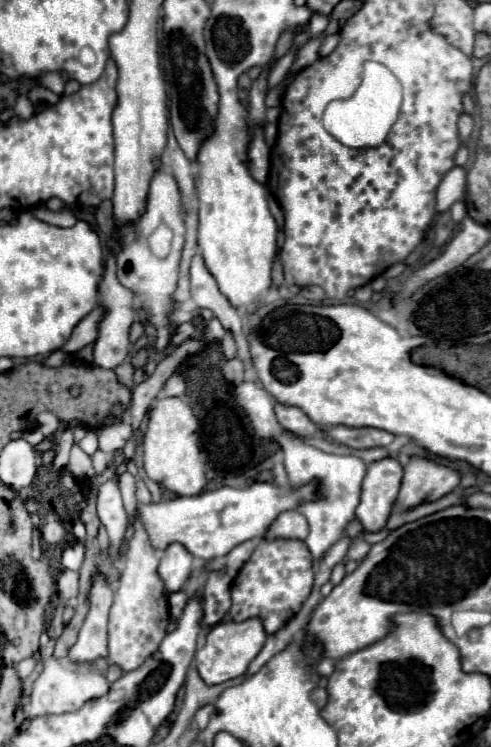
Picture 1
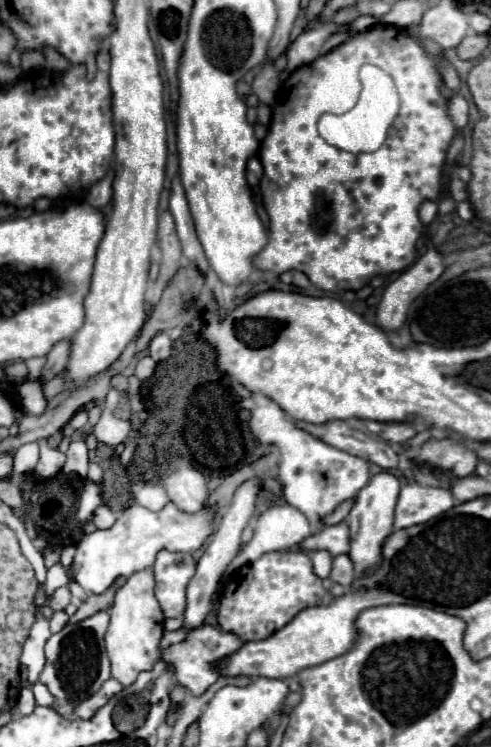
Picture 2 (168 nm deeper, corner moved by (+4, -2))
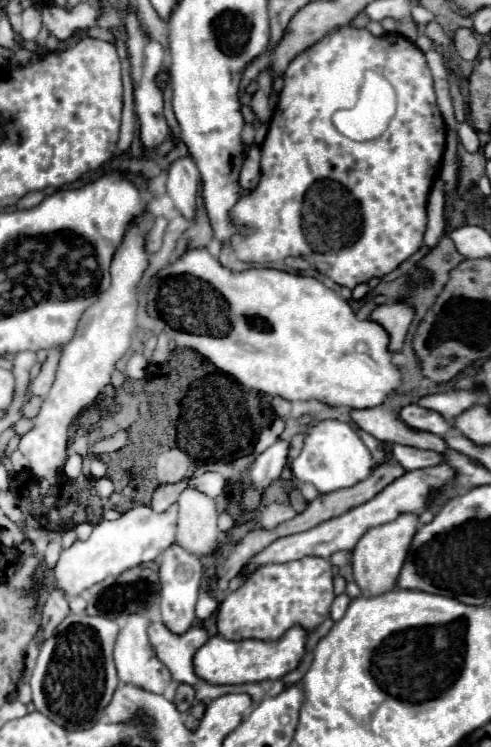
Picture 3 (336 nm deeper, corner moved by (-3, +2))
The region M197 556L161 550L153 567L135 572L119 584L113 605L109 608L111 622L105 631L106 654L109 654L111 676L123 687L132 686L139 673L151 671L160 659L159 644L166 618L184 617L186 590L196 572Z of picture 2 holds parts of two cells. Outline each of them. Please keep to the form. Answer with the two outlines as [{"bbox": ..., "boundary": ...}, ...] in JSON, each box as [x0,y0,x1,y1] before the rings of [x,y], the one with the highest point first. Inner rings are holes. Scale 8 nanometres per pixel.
[{"bbox":[153,550,197,618],"boundary":[[[161,550],[153,567],[154,593],[164,618],[184,617],[187,607],[186,590],[196,572],[197,556]]]},{"bbox":[105,569,166,687],"boundary":[[[143,569],[126,577],[119,584],[113,605],[109,608],[111,622],[105,631],[106,654],[109,654],[111,676],[123,687],[132,686],[139,673],[151,671],[160,659],[159,644],[164,634],[163,623],[166,618],[154,593],[154,573],[151,569]]]}]

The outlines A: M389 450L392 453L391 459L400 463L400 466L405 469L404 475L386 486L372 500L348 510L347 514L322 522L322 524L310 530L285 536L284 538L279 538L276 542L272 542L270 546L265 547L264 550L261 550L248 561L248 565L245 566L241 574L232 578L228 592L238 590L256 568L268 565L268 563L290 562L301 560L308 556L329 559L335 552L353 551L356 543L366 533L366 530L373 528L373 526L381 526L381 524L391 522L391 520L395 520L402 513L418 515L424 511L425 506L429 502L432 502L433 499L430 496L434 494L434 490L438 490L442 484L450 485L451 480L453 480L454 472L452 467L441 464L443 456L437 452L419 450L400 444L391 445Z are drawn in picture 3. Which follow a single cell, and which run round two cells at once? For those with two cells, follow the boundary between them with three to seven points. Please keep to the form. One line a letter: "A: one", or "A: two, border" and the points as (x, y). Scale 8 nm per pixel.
A: two, border (440, 464), (422, 468), (405, 471)

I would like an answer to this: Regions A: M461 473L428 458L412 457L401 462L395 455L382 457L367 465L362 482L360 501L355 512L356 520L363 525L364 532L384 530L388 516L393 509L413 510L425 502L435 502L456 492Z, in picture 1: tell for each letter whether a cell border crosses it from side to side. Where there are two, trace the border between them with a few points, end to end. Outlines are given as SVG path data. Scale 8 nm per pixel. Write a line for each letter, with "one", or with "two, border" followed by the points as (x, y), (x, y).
A: two, border (403, 462), (403, 475), (397, 492), (395, 507)

